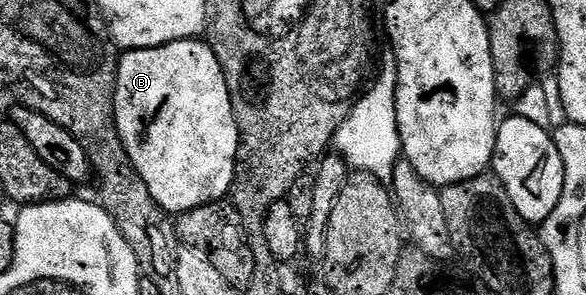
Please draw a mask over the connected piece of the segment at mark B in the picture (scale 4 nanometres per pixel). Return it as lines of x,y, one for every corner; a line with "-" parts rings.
201,39
172,41
150,49
130,49
117,62
115,119
119,139
135,167
147,183
147,191
159,208
180,215
200,205
210,205
227,194
233,161
243,148
237,129
238,114
232,109
231,95
213,48

